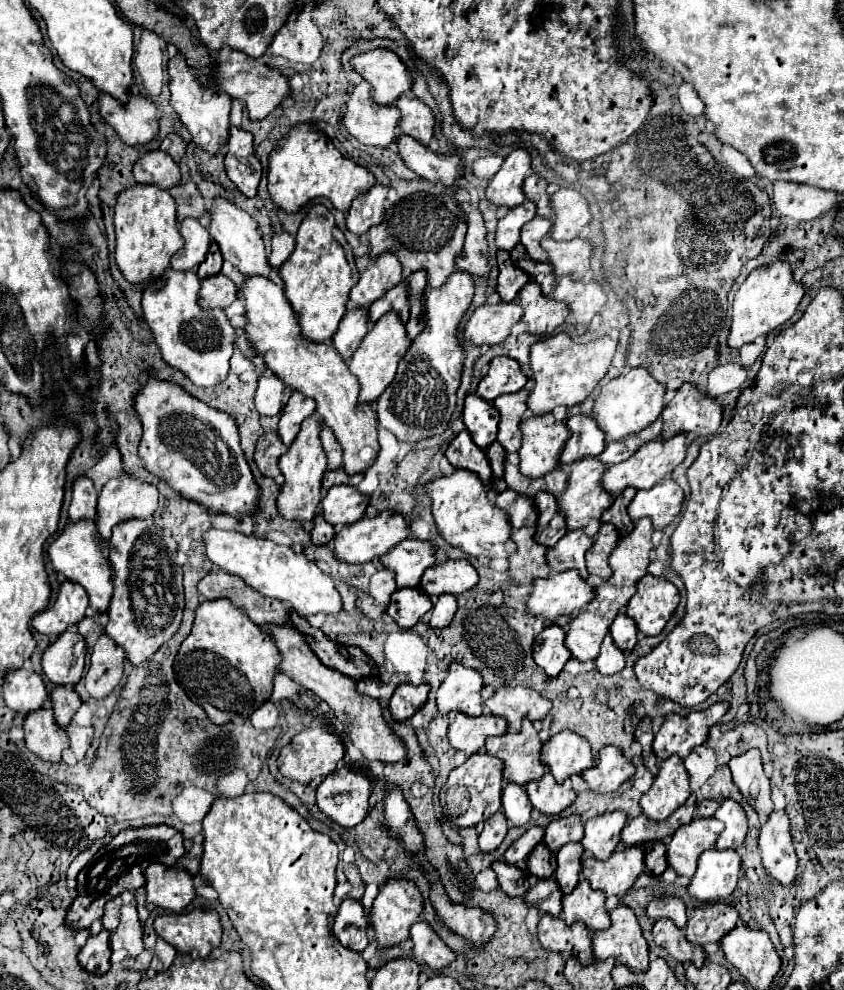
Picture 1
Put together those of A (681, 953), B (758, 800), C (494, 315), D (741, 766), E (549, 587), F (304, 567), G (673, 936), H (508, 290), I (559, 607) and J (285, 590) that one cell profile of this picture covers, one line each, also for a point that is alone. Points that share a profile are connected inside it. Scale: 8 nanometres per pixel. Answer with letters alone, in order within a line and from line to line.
A G
B D
C
E I
F J
H

